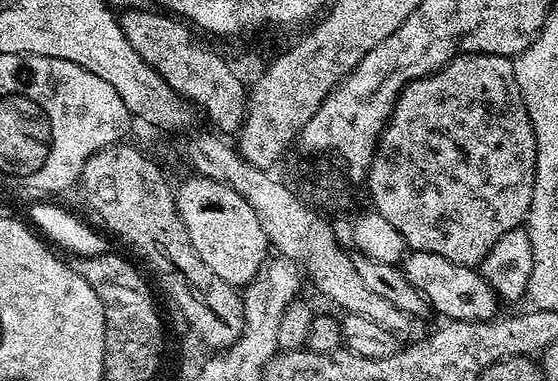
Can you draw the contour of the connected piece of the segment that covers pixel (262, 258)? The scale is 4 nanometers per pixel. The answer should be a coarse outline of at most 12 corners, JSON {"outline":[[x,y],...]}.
{"outline":[[190,177],[175,204],[193,249],[242,289],[268,262],[249,201]]}

